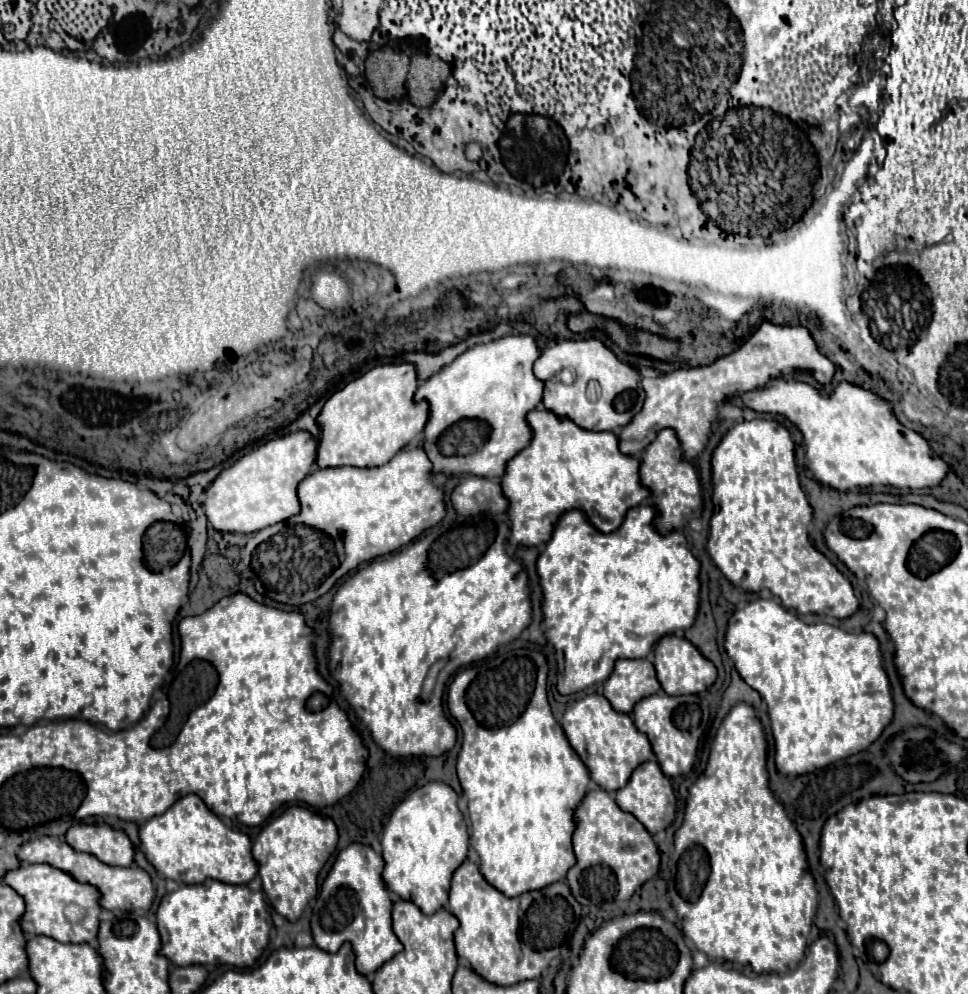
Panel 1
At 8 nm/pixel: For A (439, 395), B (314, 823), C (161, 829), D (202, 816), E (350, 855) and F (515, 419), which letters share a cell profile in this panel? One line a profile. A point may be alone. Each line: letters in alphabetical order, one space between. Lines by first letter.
A F
B
C D
E

